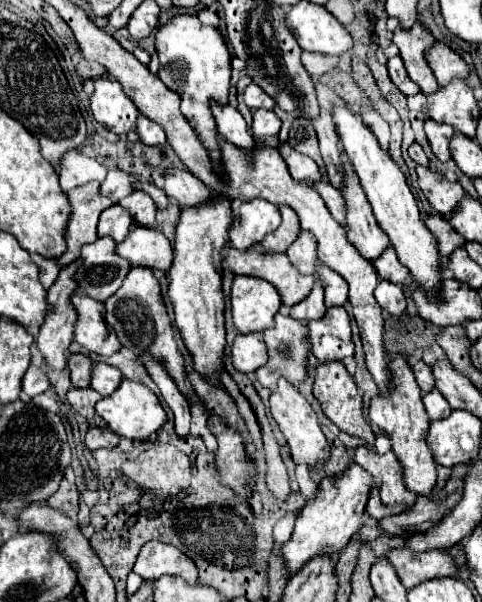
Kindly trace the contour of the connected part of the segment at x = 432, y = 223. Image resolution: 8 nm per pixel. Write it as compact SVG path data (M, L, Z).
M442 214L428 216L424 224L434 234L434 238L438 240L438 252L444 258L448 258L456 248L460 248L460 246L466 244L466 240L448 222L444 222L444 216Z

